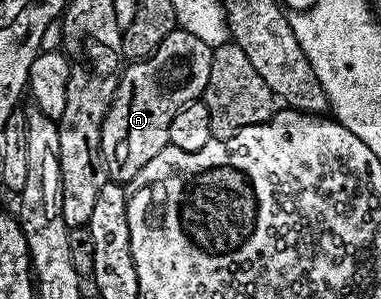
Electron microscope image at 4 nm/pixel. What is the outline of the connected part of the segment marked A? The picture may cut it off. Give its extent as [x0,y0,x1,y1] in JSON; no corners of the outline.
[99,28,212,182]

